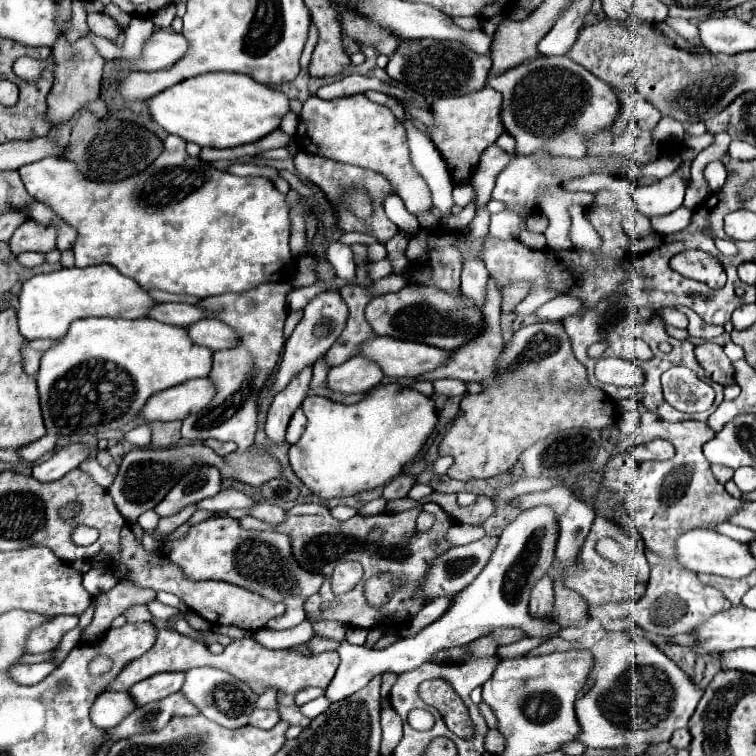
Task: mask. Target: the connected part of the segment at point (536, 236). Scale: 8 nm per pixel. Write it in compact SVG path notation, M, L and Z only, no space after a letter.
M526 227L520 231L520 241L526 243L528 247L532 247L532 249L544 249L546 247L544 235L542 233L534 233L534 231L526 229Z

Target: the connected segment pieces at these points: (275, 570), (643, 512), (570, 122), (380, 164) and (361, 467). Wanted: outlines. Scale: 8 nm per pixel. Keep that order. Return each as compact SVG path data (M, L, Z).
M232 517L208 519L190 527L184 537L164 543L164 553L168 553L168 557L178 563L178 567L182 567L182 573L194 581L228 581L256 591L268 599L286 603L286 613L268 621L268 629L272 631L292 629L300 625L306 619L302 609L304 601L322 585L322 575L312 575L296 565L286 535L276 531L244 531Z
M640 413L640 431L648 437L664 437L676 447L676 455L670 461L662 463L650 463L650 485L636 485L634 491L630 491L624 499L628 515L632 519L636 535L636 549L626 551L626 543L621 541L621 555L615 555L615 563L618 567L626 567L630 571L636 571L638 575L637 587L632 593L634 603L644 594L650 574L649 564L645 556L645 544L650 551L662 557L672 557L674 551L674 539L688 531L688 529L712 529L718 523L724 523L744 501L730 497L724 491L724 485L720 485L710 469L710 463L704 459L702 445L710 441L715 432L710 429L708 423L702 421L684 421L684 423L666 423L664 419L656 417L656 413Z
M538 57L504 73L492 75L488 85L502 93L502 123L516 139L518 155L546 151L582 159L588 155L586 141L614 125L620 115L620 99L604 81L568 57Z
M350 95L332 101L308 97L298 117L294 143L302 151L382 173L386 179L390 179L396 195L404 201L406 209L412 215L432 209L430 189L410 161L406 127L394 117L394 113L388 107L372 103L366 95Z
M398 383L378 385L354 405L312 395L304 399L302 409L308 425L300 441L290 445L288 457L298 479L322 499L382 487L416 457L436 425L434 401Z

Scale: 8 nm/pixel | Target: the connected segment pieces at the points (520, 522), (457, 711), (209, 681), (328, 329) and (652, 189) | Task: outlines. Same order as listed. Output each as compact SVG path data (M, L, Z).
M540 505L540 507L532 507L524 511L516 521L512 521L502 531L500 541L488 565L482 569L482 573L464 591L460 591L460 595L452 599L448 611L440 619L436 619L432 625L424 627L412 637L398 639L396 643L380 651L342 641L338 647L340 667L334 679L330 681L330 685L326 687L324 695L332 703L342 701L354 695L356 691L364 689L370 683L370 679L378 673L412 671L432 661L434 653L472 643L472 639L490 635L496 629L516 627L516 629L522 629L528 637L554 635L560 629L560 625L554 623L552 627L548 627L546 623L536 623L536 619L532 619L528 613L530 591L536 585L536 581L548 573L554 561L554 547L556 547L556 519L552 519L552 509Z
M442 679L424 681L418 687L418 695L424 703L438 709L438 713L442 715L446 727L452 733L456 733L462 739L472 739L474 737L474 723L470 719L468 707L460 699L460 695L454 693L450 683L442 681Z
M198 667L198 669L190 669L186 671L186 679L184 685L180 689L180 693L198 707L198 711L208 717L210 721L226 727L226 729L238 729L244 727L254 711L254 703L256 703L256 695L252 695L252 689L244 683L240 683L238 679L234 679L232 675L214 669L214 667Z
M332 289L332 291L324 291L320 295L316 295L306 307L304 307L304 317L302 321L296 325L294 333L288 337L286 341L286 347L284 347L284 353L282 353L282 363L280 363L280 369L274 377L274 393L278 393L284 385L290 383L290 379L306 365L314 365L314 361L324 355L332 343L340 337L340 333L344 331L344 325L346 325L346 317L348 317L348 307L346 303L342 301L338 289Z
M678 167L672 175L656 183L638 185L632 195L636 199L636 209L646 217L650 217L650 215L664 215L680 207L684 191L686 191L686 181L682 175L682 167Z

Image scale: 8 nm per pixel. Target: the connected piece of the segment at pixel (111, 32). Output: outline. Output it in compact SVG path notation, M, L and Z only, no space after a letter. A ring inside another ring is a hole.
M88 13L88 29L92 33L106 37L106 39L112 39L112 41L116 41L116 37L120 33L118 23L116 21L112 23L112 17L106 13Z

